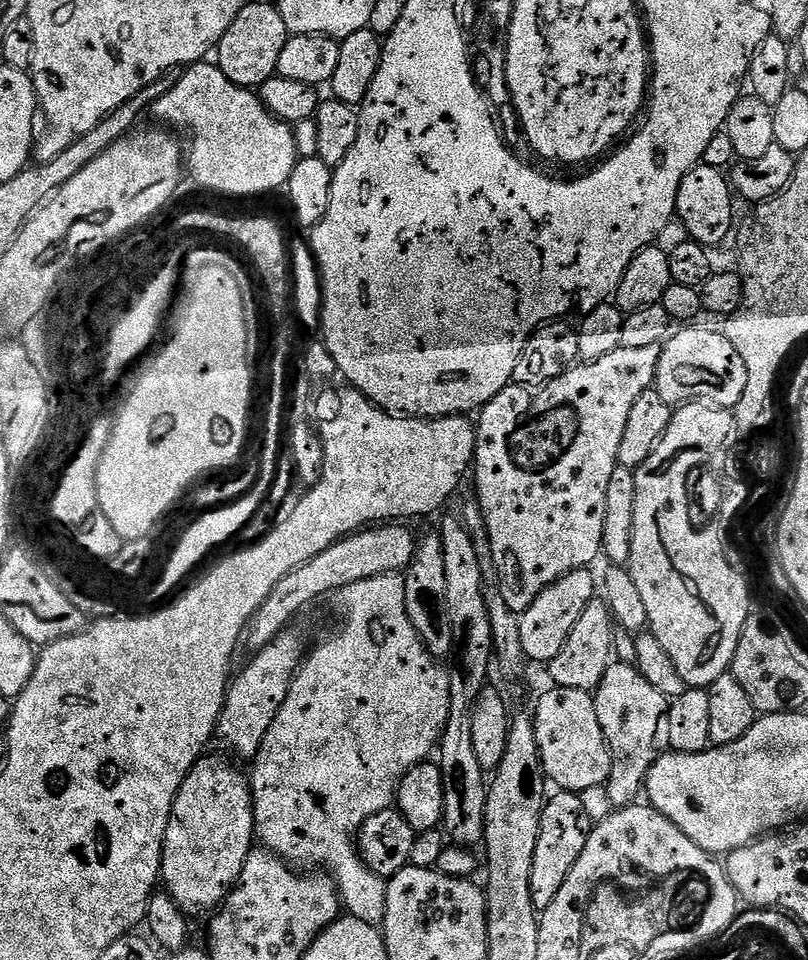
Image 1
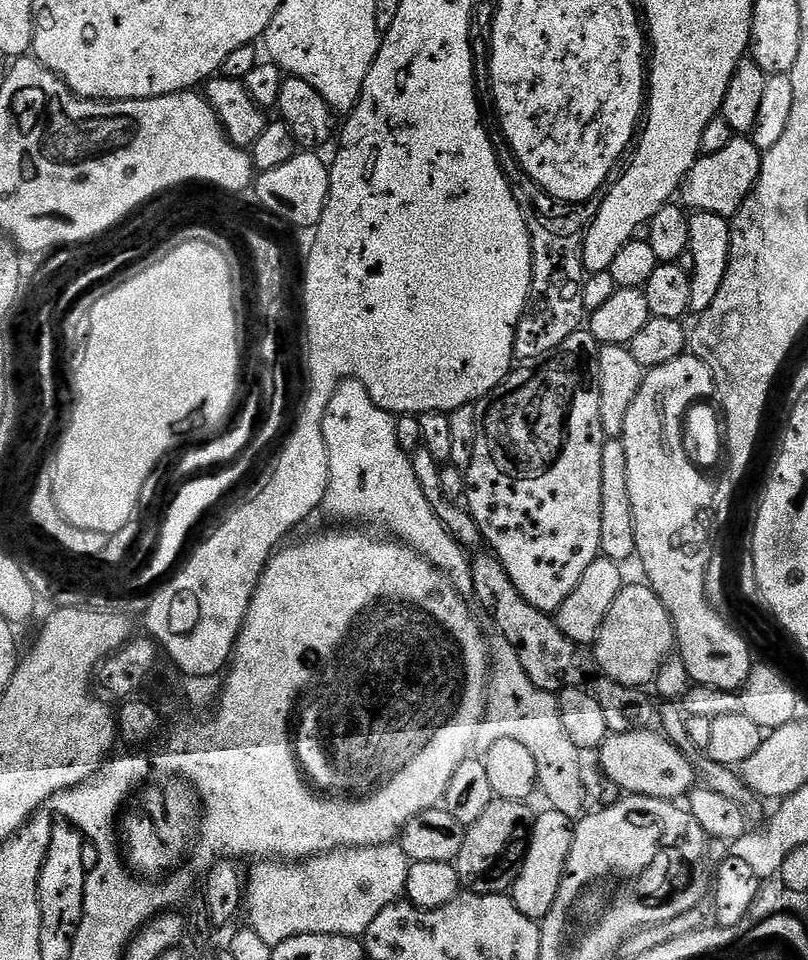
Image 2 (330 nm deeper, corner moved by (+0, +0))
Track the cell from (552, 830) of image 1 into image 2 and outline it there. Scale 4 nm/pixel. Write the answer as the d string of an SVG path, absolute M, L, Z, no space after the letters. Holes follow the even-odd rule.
M545 810L537 815L520 877L516 879L516 885L510 893L514 906L518 906L518 910L522 910L526 918L539 922L546 918L546 914L550 914L554 898L558 898L560 883L564 881L564 871L572 849L573 831L574 821L566 818L566 814Z

